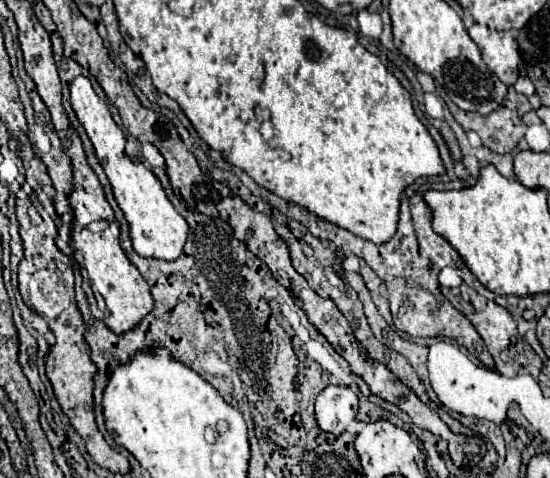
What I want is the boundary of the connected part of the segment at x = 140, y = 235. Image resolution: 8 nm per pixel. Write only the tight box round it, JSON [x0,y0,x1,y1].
[70,75,188,261]

